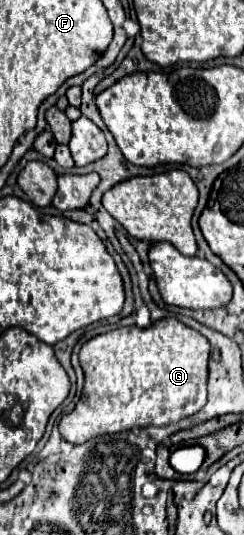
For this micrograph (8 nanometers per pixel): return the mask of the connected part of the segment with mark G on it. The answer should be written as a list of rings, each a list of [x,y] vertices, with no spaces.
[[[164,317],[160,321],[154,321],[150,327],[144,329],[130,325],[96,335],[94,339],[86,341],[80,349],[80,365],[84,369],[86,381],[76,407],[60,419],[58,427],[62,437],[78,445],[98,435],[120,433],[132,427],[168,425],[188,415],[194,415],[206,405],[208,357],[210,357],[208,339],[174,317]]]

